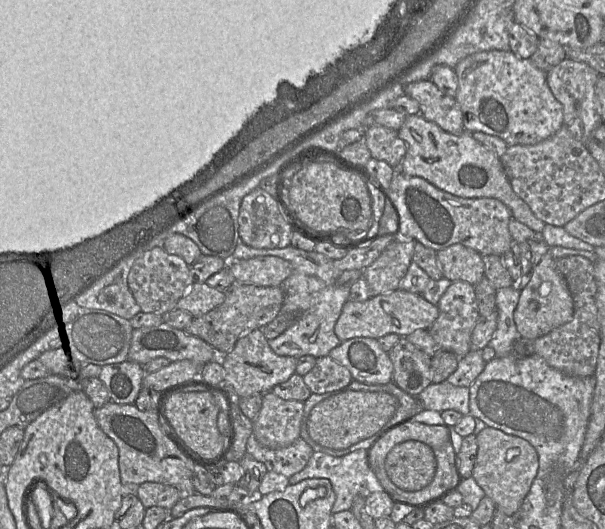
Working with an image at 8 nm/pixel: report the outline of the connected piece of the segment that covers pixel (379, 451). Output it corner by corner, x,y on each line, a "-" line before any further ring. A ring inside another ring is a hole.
405,421
389,429
372,445
369,450
369,466
376,475
378,481
394,502
409,504
415,507
425,507
428,503
444,496
449,490
456,490
461,481
457,471
457,453
454,450
449,427
444,425
427,425
416,421
-
405,441
420,441
430,446
436,457
437,470
433,481
424,489
417,492
405,491
398,488
388,477
385,469
385,461
389,452
398,444

